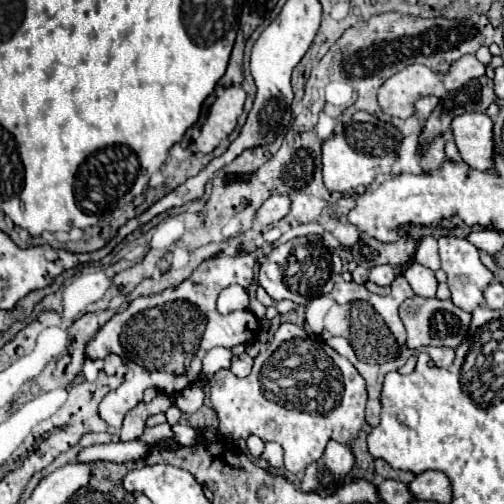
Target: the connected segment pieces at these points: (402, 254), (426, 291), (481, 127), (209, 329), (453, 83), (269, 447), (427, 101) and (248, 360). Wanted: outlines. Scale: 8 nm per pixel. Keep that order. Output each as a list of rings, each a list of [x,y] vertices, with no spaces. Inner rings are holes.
[[[410,235],[400,237],[396,243],[380,243],[372,237],[362,237],[354,247],[350,247],[352,259],[366,269],[376,265],[404,265],[414,257],[416,241]]]
[[[406,277],[410,287],[414,289],[416,295],[420,297],[434,297],[436,295],[436,277]]]
[[[462,113],[454,117],[452,135],[462,161],[480,171],[492,167],[492,119],[486,113]]]
[[[254,255],[242,257],[214,257],[206,259],[186,281],[182,281],[174,289],[164,289],[162,293],[138,297],[124,311],[116,313],[110,321],[106,321],[98,333],[86,343],[86,357],[106,357],[110,353],[122,357],[128,367],[126,381],[116,389],[116,393],[108,393],[100,403],[100,417],[112,427],[120,429],[124,415],[142,401],[142,393],[146,387],[156,387],[160,393],[172,395],[172,391],[182,391],[188,387],[194,377],[202,369],[204,355],[214,347],[234,347],[240,343],[252,341],[256,329],[260,329],[260,321],[252,311],[234,311],[228,315],[218,313],[216,299],[222,289],[228,285],[250,285],[254,273]],[[188,353],[194,361],[184,375],[174,377],[166,373],[166,369],[156,367],[156,363],[164,355]]]
[[[462,55],[460,59],[452,61],[450,69],[442,75],[442,83],[448,91],[460,89],[468,79],[476,79],[484,75],[484,65],[474,55]]]
[[[266,443],[266,449],[264,449],[264,455],[262,455],[262,459],[266,459],[266,463],[270,465],[270,467],[274,467],[274,469],[278,469],[278,467],[282,467],[284,463],[282,463],[282,447],[278,445],[278,443]]]
[[[426,95],[426,97],[420,97],[416,103],[414,103],[414,109],[416,109],[416,115],[420,121],[426,121],[430,117],[430,113],[434,111],[434,107],[438,105],[438,97],[434,95]]]
[[[242,353],[238,357],[232,357],[232,367],[230,371],[236,375],[236,377],[244,377],[248,375],[248,371],[252,371],[252,363],[254,359],[248,355],[248,353]]]

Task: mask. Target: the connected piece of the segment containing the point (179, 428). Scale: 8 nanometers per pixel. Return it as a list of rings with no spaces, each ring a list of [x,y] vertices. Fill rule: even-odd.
[[[176,423],[176,425],[172,425],[172,431],[174,431],[174,441],[176,441],[178,445],[190,447],[192,443],[196,443],[196,441],[194,441],[194,437],[196,437],[196,429],[192,429],[190,425]]]

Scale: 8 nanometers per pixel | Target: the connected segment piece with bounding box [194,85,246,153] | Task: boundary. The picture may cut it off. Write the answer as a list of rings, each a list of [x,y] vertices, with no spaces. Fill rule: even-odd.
[[[240,85],[226,87],[222,95],[210,107],[206,123],[200,129],[200,137],[194,141],[200,153],[210,153],[222,139],[226,139],[236,127],[236,119],[242,113],[246,93]]]

